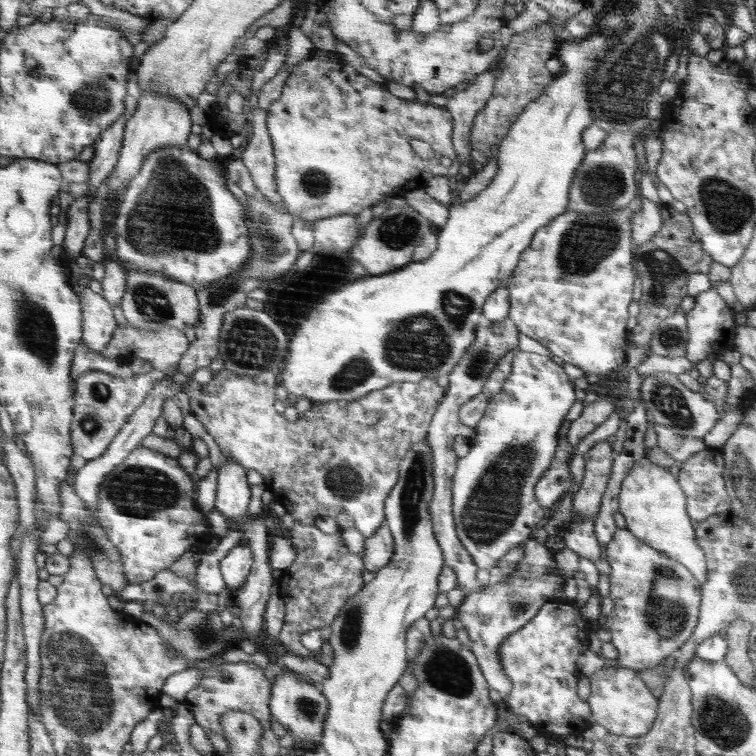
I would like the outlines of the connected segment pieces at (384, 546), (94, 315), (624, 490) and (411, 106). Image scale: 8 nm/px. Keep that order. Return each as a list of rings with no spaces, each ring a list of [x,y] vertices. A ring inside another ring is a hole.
[[[382,524],[373,536],[364,540],[362,558],[365,561],[365,570],[376,572],[390,562],[394,554],[393,536],[388,525]]]
[[[90,287],[82,290],[82,343],[86,347],[105,352],[110,340],[116,332],[116,320],[112,316],[110,303],[98,293],[93,292]]]
[[[646,454],[636,459],[620,487],[619,511],[626,520],[626,529],[642,542],[681,562],[700,584],[706,584],[709,580],[708,560],[697,538],[694,538],[694,526],[688,513],[688,496],[680,490],[676,476],[672,476],[669,469],[652,464]]]
[[[316,51],[298,63],[286,78],[281,95],[268,107],[266,122],[274,150],[276,190],[288,213],[312,224],[338,214],[357,215],[388,196],[404,196],[404,192],[424,188],[431,178],[454,176],[460,172],[453,146],[454,126],[448,109],[392,95],[387,85],[366,78],[336,52]],[[414,138],[428,142],[434,156],[428,160],[417,156],[410,146],[410,140]]]

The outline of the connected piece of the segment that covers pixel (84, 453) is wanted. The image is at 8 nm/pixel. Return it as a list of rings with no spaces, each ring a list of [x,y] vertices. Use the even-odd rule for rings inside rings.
[[[155,369],[126,379],[100,370],[80,376],[74,382],[75,407],[71,427],[71,440],[75,454],[87,461],[94,461],[102,453],[107,452],[114,438],[129,423],[128,418],[144,405],[152,393],[155,382],[164,378],[165,374]]]

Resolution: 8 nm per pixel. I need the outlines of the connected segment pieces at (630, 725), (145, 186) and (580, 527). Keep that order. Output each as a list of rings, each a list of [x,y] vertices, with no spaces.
[[[604,666],[597,670],[590,678],[591,693],[587,701],[592,710],[593,723],[598,723],[606,730],[627,737],[641,737],[653,728],[658,708],[658,700],[654,693],[646,688],[646,682],[639,672],[624,667]]]
[[[164,146],[154,149],[154,152],[146,156],[141,172],[134,177],[134,180],[130,181],[130,184],[121,193],[120,202],[116,204],[116,213],[112,218],[114,235],[116,235],[116,238],[114,238],[114,257],[116,261],[122,263],[126,270],[142,269],[148,271],[148,273],[162,273],[166,278],[185,282],[196,290],[204,289],[206,285],[214,284],[214,281],[222,280],[224,277],[230,277],[230,273],[236,273],[238,269],[242,269],[242,265],[246,265],[246,261],[250,260],[250,256],[253,254],[253,244],[250,243],[249,226],[246,226],[246,212],[244,212],[244,218],[242,218],[242,206],[228,192],[224,177],[222,170],[216,163],[208,159],[202,159],[201,155],[190,147]]]
[[[584,518],[582,522],[576,520],[568,524],[562,538],[565,547],[576,552],[579,557],[597,562],[598,558],[602,556],[600,546],[598,546],[594,518]]]

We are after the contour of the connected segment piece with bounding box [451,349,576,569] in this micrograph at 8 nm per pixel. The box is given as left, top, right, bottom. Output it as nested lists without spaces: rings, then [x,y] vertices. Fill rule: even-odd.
[[[518,349],[514,356],[507,383],[487,403],[482,420],[474,427],[477,434],[471,440],[471,448],[466,456],[458,459],[452,478],[452,512],[456,534],[480,568],[498,566],[496,558],[508,554],[518,542],[528,540],[534,526],[544,518],[544,510],[540,510],[535,494],[537,482],[553,465],[560,426],[570,406],[576,402],[572,380],[562,365],[555,364],[549,357],[527,354]]]

